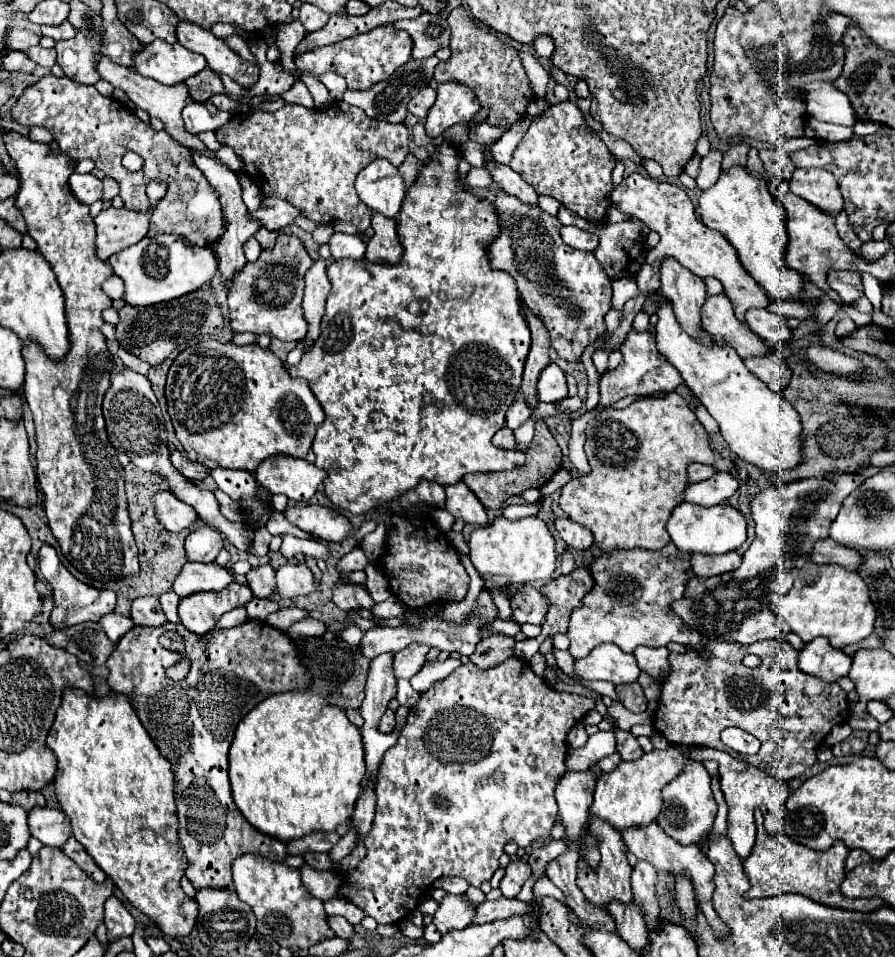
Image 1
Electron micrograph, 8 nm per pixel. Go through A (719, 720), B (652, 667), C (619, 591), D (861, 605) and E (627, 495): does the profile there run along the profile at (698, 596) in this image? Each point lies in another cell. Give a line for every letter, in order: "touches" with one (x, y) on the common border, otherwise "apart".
A: touches (746, 643)
B: apart
C: touches (680, 617)
D: touches (784, 593)
E: apart

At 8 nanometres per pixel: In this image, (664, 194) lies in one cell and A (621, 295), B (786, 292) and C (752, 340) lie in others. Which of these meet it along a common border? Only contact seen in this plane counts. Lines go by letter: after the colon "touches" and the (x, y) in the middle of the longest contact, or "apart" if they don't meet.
A: touches (635, 296)
B: touches (736, 253)
C: touches (733, 307)

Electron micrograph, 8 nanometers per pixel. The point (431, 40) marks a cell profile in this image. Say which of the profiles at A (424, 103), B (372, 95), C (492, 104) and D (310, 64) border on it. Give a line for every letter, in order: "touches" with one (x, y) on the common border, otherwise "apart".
A: apart
B: touches (421, 58)
C: touches (450, 31)
D: touches (408, 34)

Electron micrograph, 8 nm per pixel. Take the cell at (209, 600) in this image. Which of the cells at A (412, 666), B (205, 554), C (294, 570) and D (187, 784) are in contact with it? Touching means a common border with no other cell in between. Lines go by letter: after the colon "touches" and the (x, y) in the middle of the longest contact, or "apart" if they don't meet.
A: apart
B: apart
C: apart
D: touches (202, 634)

